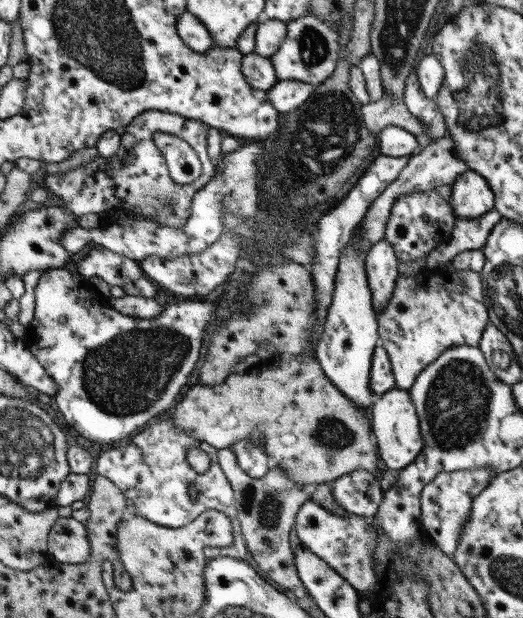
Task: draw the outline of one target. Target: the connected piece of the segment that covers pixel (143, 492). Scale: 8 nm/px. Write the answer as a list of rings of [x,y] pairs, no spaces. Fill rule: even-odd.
[[[170,417],[145,428],[133,437],[131,443],[102,452],[97,459],[94,473],[106,476],[122,488],[128,504],[127,516],[142,516],[159,526],[181,528],[193,523],[205,511],[227,513],[234,522],[236,541],[227,548],[206,547],[206,556],[211,559],[224,556],[243,559],[247,558],[250,550],[238,517],[234,486],[219,462],[219,451],[212,444],[199,440],[188,432],[180,432]],[[191,450],[205,451],[211,458],[211,466],[205,474],[197,472],[191,466],[188,459]]]

